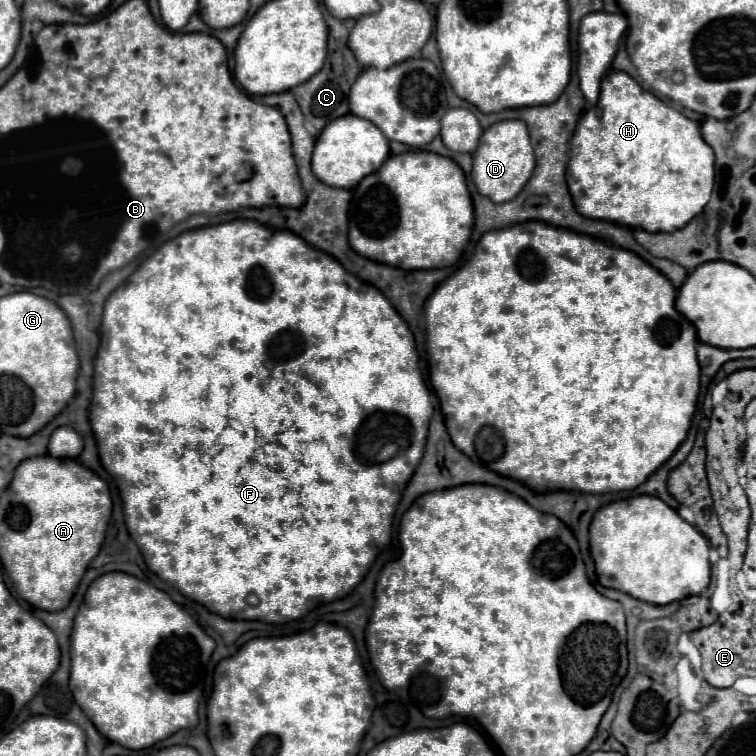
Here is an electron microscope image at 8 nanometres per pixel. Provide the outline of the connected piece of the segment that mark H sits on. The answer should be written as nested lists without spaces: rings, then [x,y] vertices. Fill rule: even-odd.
[[[609,72],[601,82],[597,108],[587,110],[573,134],[567,164],[567,184],[577,212],[645,232],[675,232],[703,212],[711,198],[715,178],[715,152],[703,140],[699,124],[643,90],[629,74]]]

